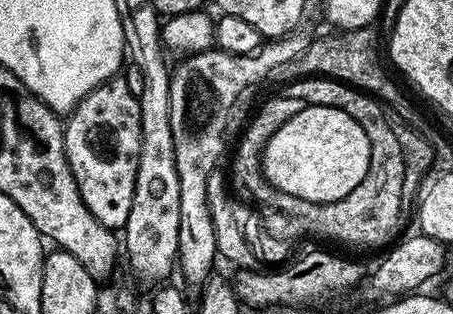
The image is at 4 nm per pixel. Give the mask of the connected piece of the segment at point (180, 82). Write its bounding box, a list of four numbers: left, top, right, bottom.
[170,36,305,288]

